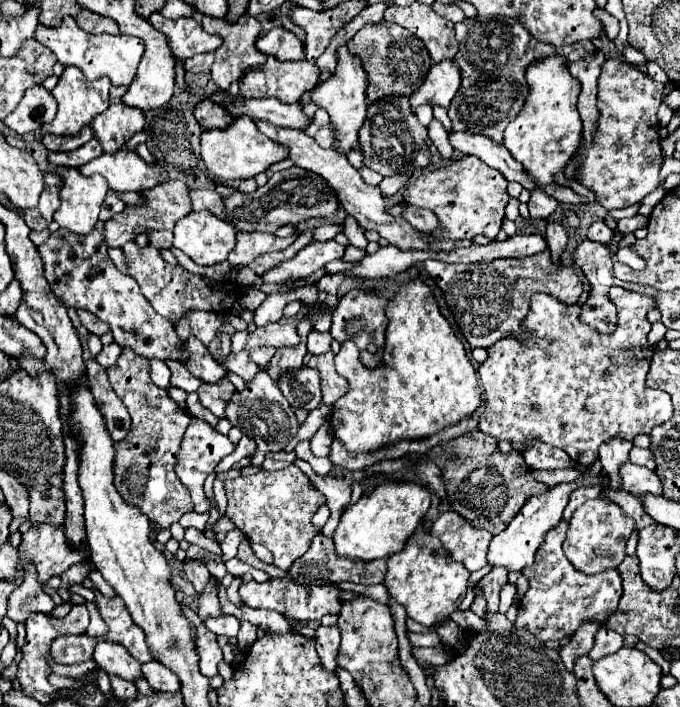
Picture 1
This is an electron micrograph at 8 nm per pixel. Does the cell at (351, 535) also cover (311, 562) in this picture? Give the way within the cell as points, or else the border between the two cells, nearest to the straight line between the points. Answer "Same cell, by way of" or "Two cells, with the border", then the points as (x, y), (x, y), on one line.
Two cells, with the border (331, 536), (335, 545), (336, 553), (340, 557), (361, 562), (372, 562), (375, 560), (380, 560), (381, 558), (387, 559)

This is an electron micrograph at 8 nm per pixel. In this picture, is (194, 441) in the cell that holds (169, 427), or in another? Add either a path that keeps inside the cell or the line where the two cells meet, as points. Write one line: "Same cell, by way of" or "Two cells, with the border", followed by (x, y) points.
Two cells, with the border (192, 417), (191, 423), (181, 442), (181, 451), (178, 455), (175, 472), (177, 473), (177, 478), (187, 487), (194, 510)

